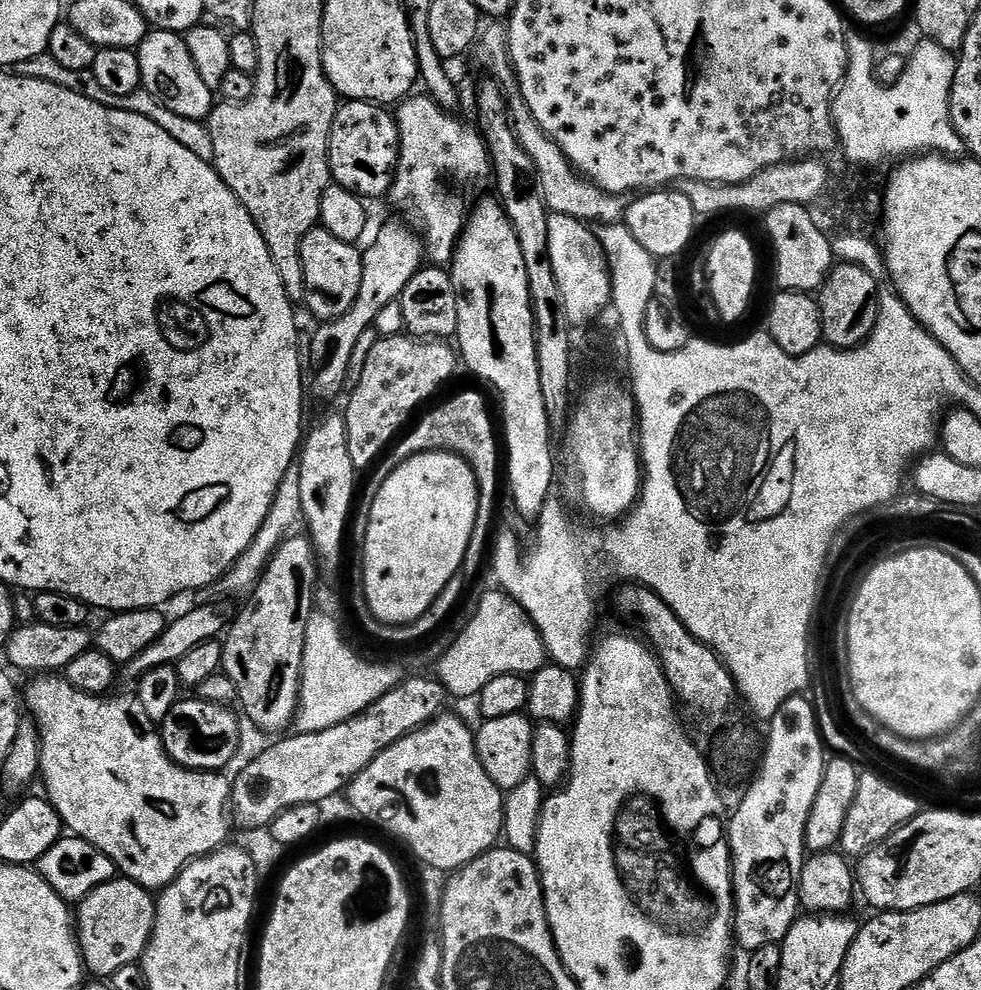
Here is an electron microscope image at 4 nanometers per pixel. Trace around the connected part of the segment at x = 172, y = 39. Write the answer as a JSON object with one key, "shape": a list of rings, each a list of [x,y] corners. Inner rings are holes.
{"shape":[[[149,31],[146,39],[138,49],[142,78],[140,83],[143,91],[148,92],[166,110],[174,110],[174,114],[182,114],[184,118],[207,121],[214,107],[214,90],[202,82],[198,75],[198,66],[194,66],[194,58],[190,58],[190,50],[186,46],[184,36],[174,32]]]}

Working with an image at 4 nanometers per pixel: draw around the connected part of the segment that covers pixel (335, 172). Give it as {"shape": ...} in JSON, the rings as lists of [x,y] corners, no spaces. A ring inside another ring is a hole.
{"shape":[[[350,100],[341,103],[336,110],[336,117],[330,130],[328,143],[328,165],[332,171],[332,180],[346,190],[361,198],[368,196],[389,195],[396,171],[396,162],[400,159],[400,132],[391,111],[381,105],[369,104],[366,100]]]}

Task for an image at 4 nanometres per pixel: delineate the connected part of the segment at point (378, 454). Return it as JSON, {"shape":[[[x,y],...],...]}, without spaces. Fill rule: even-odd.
{"shape":[[[401,334],[377,339],[374,350],[370,350],[370,358],[366,358],[366,367],[362,369],[358,390],[354,390],[347,397],[348,409],[343,409],[342,412],[348,422],[350,458],[357,470],[368,467],[371,469],[385,455],[389,445],[401,435],[402,429],[413,419],[412,411],[419,404],[429,403],[427,400],[455,374],[456,364],[458,368],[457,349],[440,338],[413,338],[411,335]]]}

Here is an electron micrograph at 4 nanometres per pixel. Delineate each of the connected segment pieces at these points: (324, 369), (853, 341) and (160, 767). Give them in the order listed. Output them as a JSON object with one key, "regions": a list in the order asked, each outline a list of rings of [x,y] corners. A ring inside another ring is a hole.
{"regions":[[[[390,222],[378,232],[374,244],[363,253],[363,282],[359,286],[358,298],[354,306],[336,320],[325,321],[310,342],[310,370],[314,378],[310,380],[310,394],[322,401],[334,399],[343,393],[346,369],[358,339],[366,330],[375,325],[379,311],[391,301],[399,299],[406,283],[424,264],[424,247],[419,235],[403,223]]],[[[837,263],[832,271],[824,278],[824,284],[818,289],[818,303],[820,306],[820,327],[825,341],[833,348],[855,348],[863,344],[876,325],[876,315],[880,309],[878,291],[876,292],[877,277],[872,276],[862,266]]],[[[44,674],[39,678],[33,679],[36,680],[28,688],[28,700],[26,696],[26,708],[28,708],[32,713],[30,713],[31,719],[34,721],[37,728],[40,729],[40,770],[39,775],[44,776],[44,788],[43,791],[46,793],[46,798],[54,807],[58,810],[61,820],[64,822],[64,827],[69,833],[73,836],[81,836],[86,842],[90,842],[94,846],[98,846],[98,850],[102,850],[102,854],[106,854],[114,863],[116,863],[117,869],[127,879],[134,881],[136,884],[141,884],[143,888],[149,890],[163,890],[180,875],[180,871],[184,869],[187,864],[191,864],[192,861],[200,859],[202,856],[209,856],[211,852],[216,851],[218,848],[225,847],[229,843],[228,840],[228,820],[230,824],[230,801],[232,798],[232,784],[230,780],[227,780],[224,777],[224,774],[221,774],[219,771],[215,772],[201,772],[199,770],[189,770],[186,768],[181,768],[179,764],[175,764],[174,761],[168,757],[168,751],[164,749],[164,738],[159,731],[151,732],[148,727],[150,727],[150,721],[146,713],[144,713],[142,702],[139,701],[139,698],[136,694],[131,694],[131,696],[116,696],[117,694],[104,694],[98,696],[91,696],[85,692],[79,692],[74,686],[70,686],[70,682],[64,679],[63,675],[60,674]]]]}

